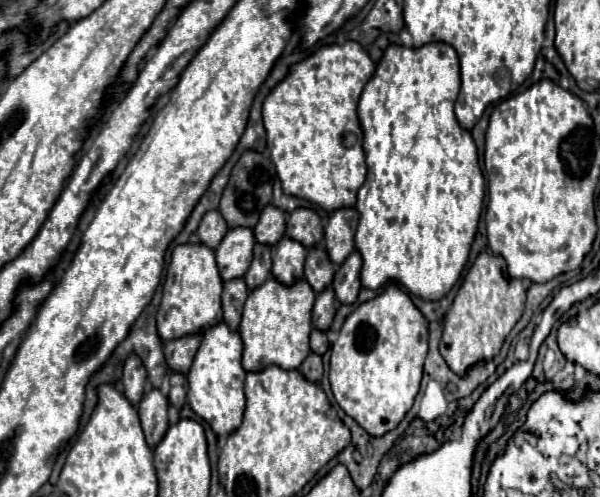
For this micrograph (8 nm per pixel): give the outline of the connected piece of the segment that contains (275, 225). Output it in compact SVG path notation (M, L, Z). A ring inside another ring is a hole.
M268 205L262 211L262 217L258 221L258 225L254 227L254 237L258 239L258 243L266 243L266 245L274 245L284 237L284 211Z

